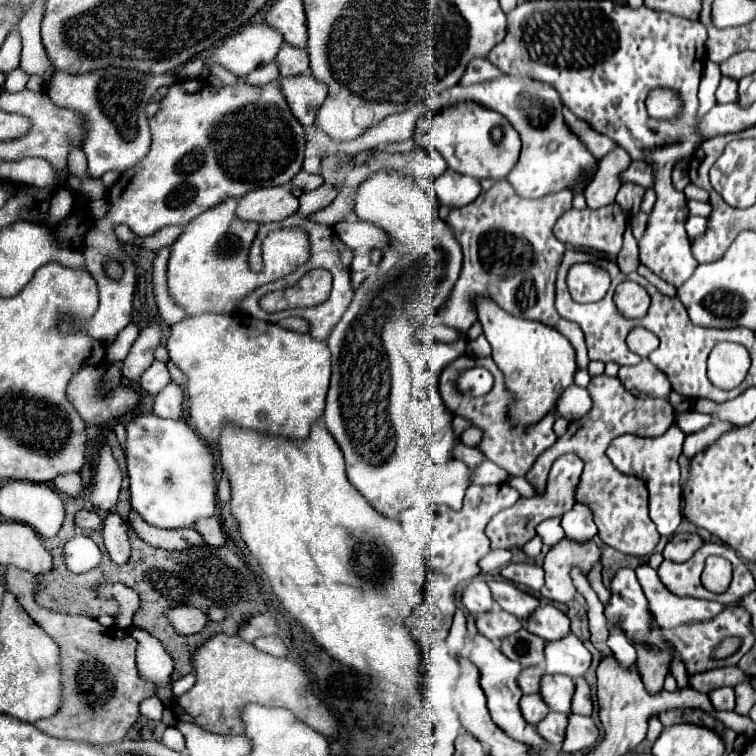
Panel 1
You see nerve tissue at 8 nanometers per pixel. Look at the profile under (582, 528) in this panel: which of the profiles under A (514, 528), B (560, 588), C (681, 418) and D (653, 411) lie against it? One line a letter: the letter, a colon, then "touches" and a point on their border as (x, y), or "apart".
A: touches (569, 510)
B: touches (576, 541)
C: apart
D: touches (591, 513)

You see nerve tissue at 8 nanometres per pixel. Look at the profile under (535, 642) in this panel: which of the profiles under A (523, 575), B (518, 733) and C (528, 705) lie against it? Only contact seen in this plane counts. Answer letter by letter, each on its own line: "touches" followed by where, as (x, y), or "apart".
A: apart
B: touches (507, 656)
C: apart

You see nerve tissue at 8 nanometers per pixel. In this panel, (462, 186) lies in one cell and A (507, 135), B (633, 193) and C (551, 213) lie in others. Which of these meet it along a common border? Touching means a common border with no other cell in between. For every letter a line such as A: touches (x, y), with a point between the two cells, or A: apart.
A: touches (463, 174)
B: apart
C: touches (467, 202)

